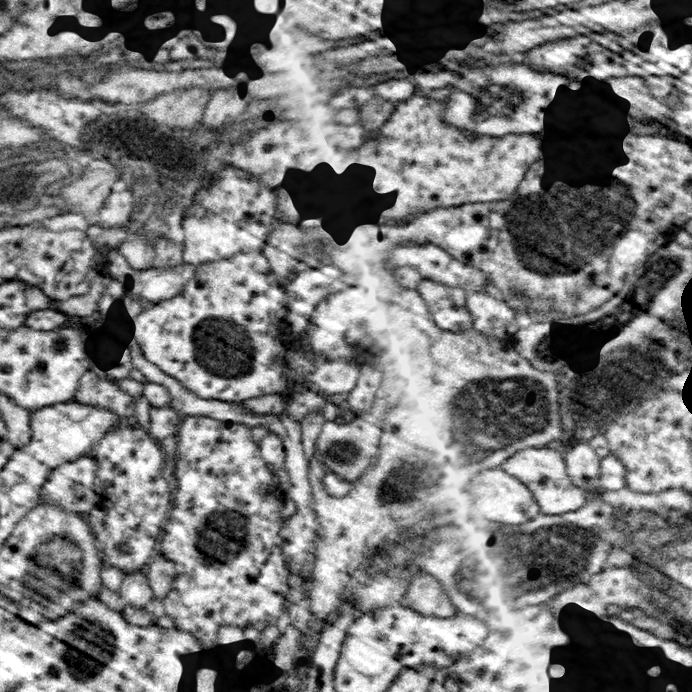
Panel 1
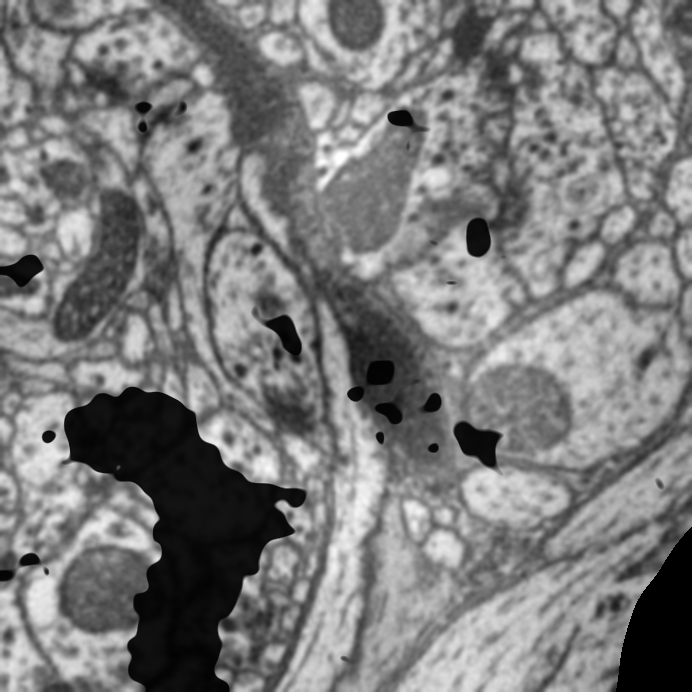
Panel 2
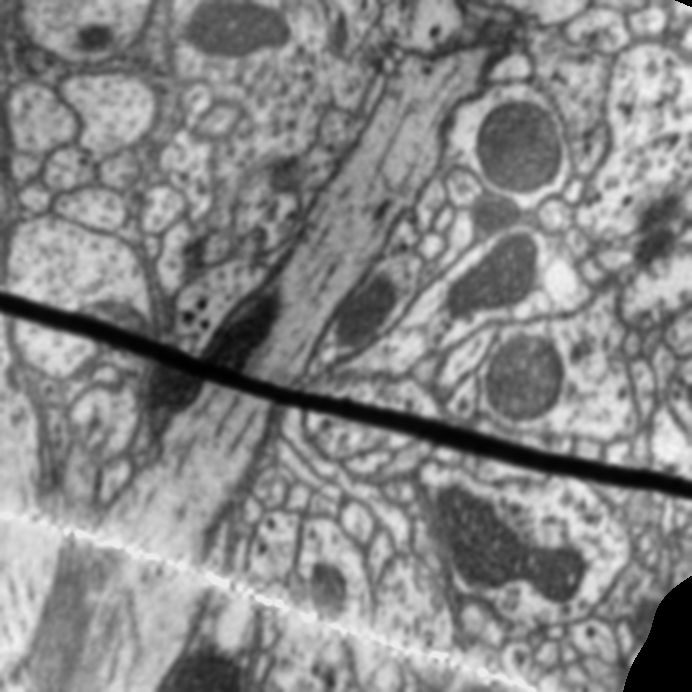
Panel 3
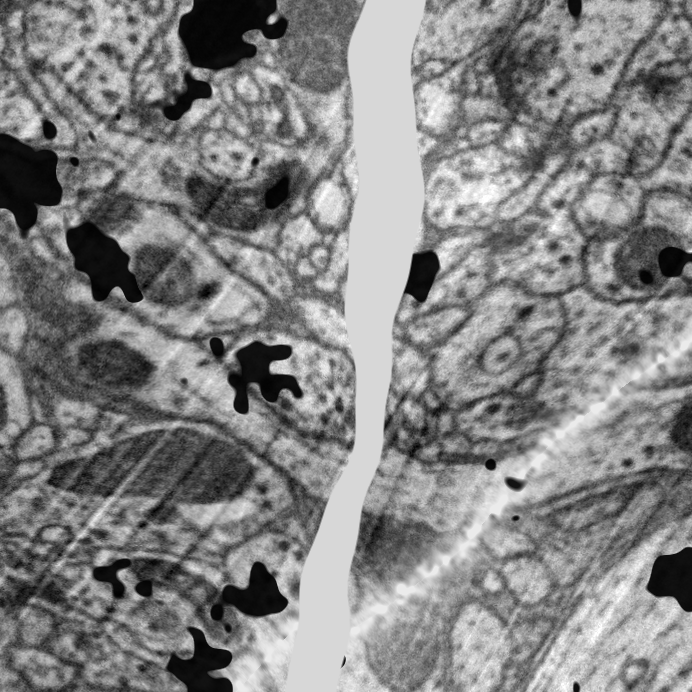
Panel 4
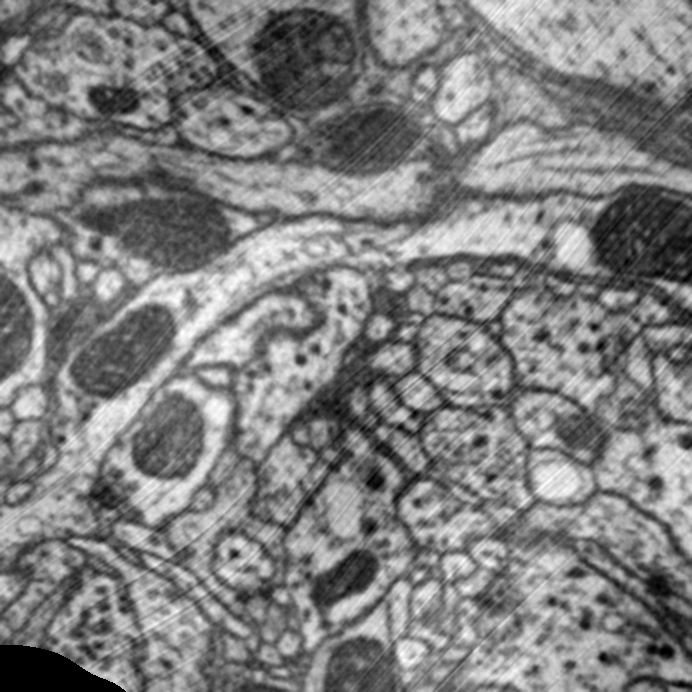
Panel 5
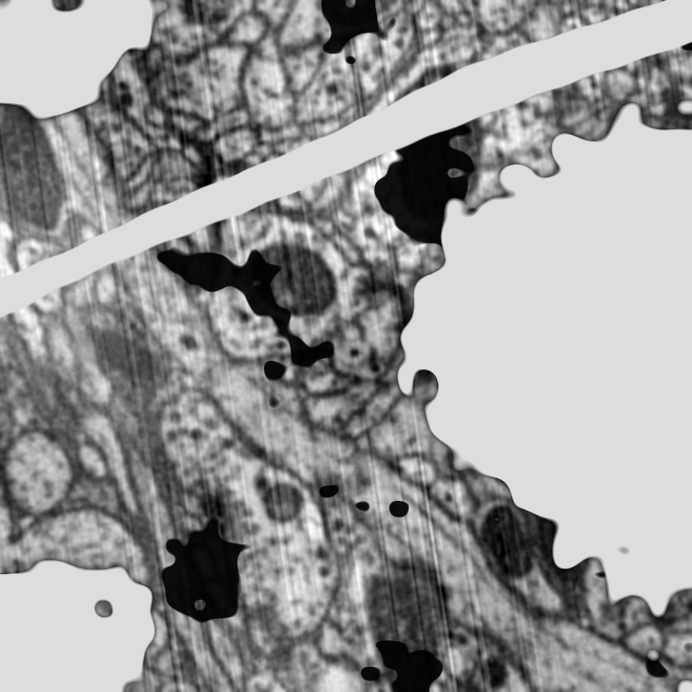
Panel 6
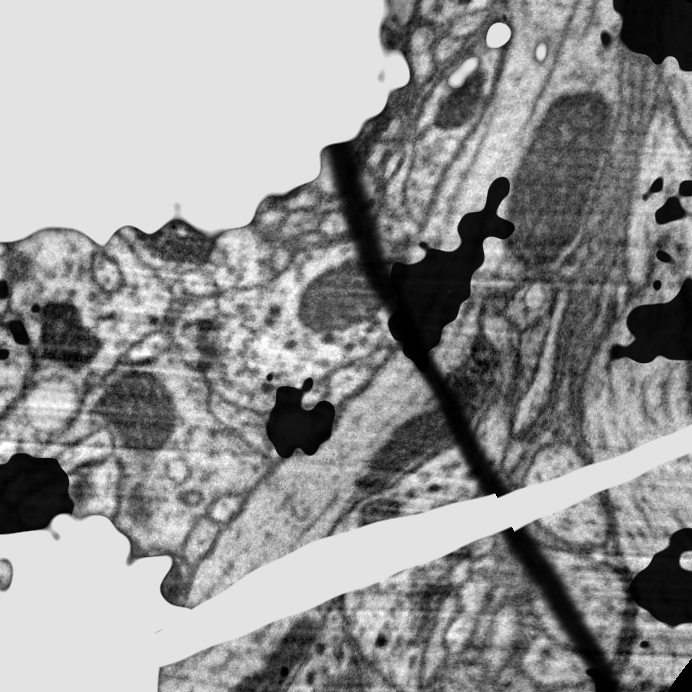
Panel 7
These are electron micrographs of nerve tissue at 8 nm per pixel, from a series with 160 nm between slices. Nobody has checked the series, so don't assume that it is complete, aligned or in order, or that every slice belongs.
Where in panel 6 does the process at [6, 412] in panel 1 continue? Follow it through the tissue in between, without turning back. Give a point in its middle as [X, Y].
[251, 30]

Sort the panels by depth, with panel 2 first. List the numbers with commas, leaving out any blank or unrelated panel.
2, 4, 5, 3, 7, 6, 1

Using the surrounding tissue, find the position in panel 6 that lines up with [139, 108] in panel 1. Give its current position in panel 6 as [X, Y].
[50, 340]

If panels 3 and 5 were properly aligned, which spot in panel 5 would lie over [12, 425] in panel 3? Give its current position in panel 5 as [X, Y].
[501, 1]

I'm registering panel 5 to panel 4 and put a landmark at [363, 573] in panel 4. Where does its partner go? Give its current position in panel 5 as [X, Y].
[291, 143]

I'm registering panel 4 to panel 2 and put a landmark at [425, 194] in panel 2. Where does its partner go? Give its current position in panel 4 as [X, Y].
[161, 510]

